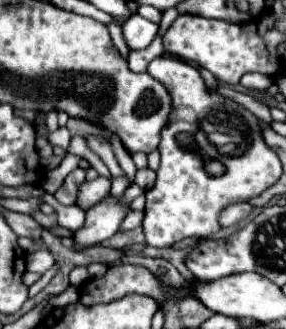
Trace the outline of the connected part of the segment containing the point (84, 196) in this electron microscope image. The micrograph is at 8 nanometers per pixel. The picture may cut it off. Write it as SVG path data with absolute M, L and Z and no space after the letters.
M97 177L93 181L85 181L79 185L79 193L77 193L77 205L87 211L89 207L97 205L99 201L103 201L105 197L109 197L111 193L111 181L105 177Z

